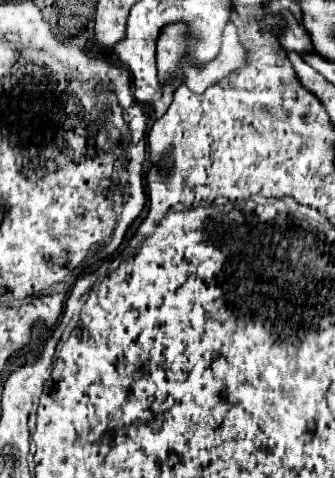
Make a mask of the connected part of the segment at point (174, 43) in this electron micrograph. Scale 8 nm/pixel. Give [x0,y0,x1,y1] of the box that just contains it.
[157,20,247,92]

